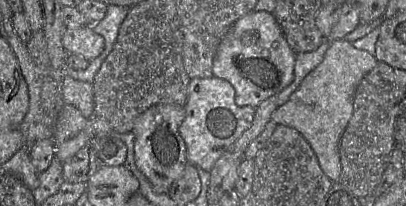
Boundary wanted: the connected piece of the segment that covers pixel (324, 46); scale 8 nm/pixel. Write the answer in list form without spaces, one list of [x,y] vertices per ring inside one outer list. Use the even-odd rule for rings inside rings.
[[[325,40],[315,51],[296,53],[293,81],[278,93],[278,105],[282,106],[290,96],[299,88],[304,78],[310,74],[323,60],[331,41]]]

